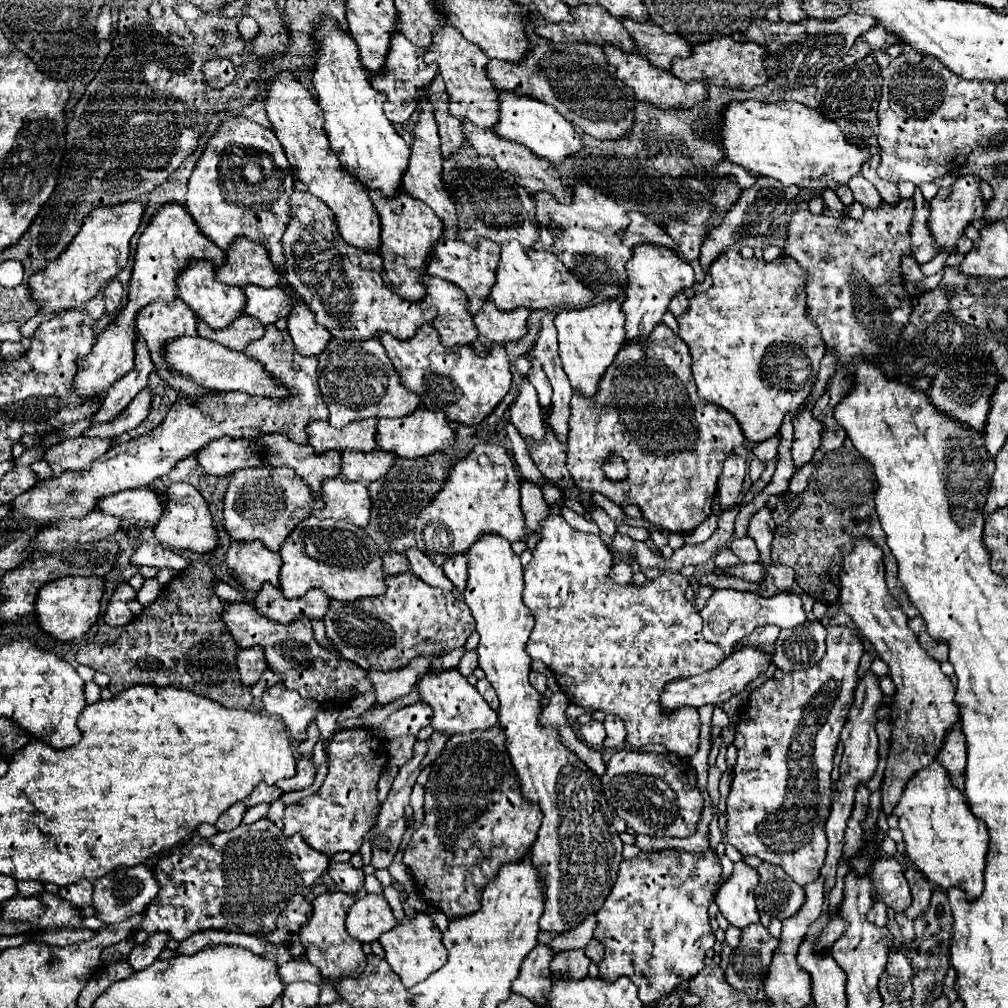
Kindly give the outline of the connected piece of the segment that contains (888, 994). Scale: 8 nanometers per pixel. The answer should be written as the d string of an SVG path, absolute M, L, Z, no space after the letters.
M891 952L887 968L879 980L879 994L885 1004L911 998L913 970L901 952Z

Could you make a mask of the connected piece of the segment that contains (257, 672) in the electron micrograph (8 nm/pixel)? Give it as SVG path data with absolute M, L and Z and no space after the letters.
M253 646L249 650L239 650L237 668L239 668L243 684L255 686L267 668L267 660L263 656L263 650L259 646Z

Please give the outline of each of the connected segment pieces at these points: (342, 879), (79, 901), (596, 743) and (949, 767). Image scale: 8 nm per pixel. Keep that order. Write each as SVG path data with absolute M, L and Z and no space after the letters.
M349 862L331 864L327 872L329 872L329 876L333 878L337 890L343 892L343 894L355 894L357 890L363 888L363 878L365 878L363 870L353 868Z
M75 882L69 886L63 886L59 892L61 898L73 902L73 906L83 908L83 906L91 906L91 896L93 896L93 884L91 882Z
M591 720L589 724L583 724L579 732L581 732L581 738L583 738L589 746L601 748L601 744L603 744L603 740L605 740L605 728L603 728L601 722Z
M955 726L949 730L947 740L937 756L937 762L945 768L945 772L951 778L951 784L963 792L963 782L965 782L965 760L967 760L967 746L965 738L961 734L961 726Z

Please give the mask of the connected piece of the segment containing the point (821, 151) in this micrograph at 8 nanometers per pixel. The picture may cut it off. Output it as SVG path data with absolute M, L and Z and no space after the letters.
M757 100L731 102L723 110L721 124L723 124L723 140L719 140L719 146L727 154L729 162L743 166L755 176L769 176L779 180L783 186L799 186L813 194L821 194L825 190L837 192L841 186L847 186L847 182L853 176L857 176L861 172L861 166L869 160L869 150L851 144L835 122L829 122L815 108L797 102L775 102L775 104Z

